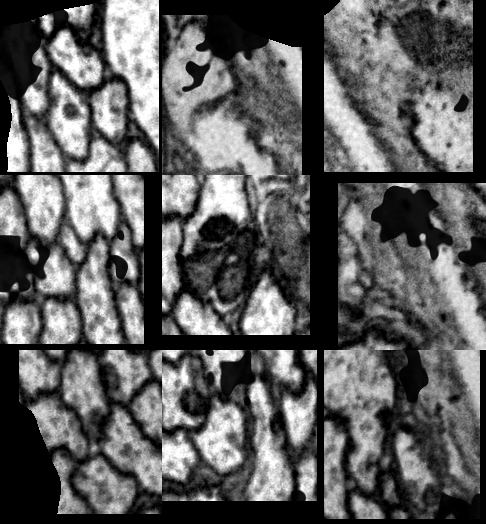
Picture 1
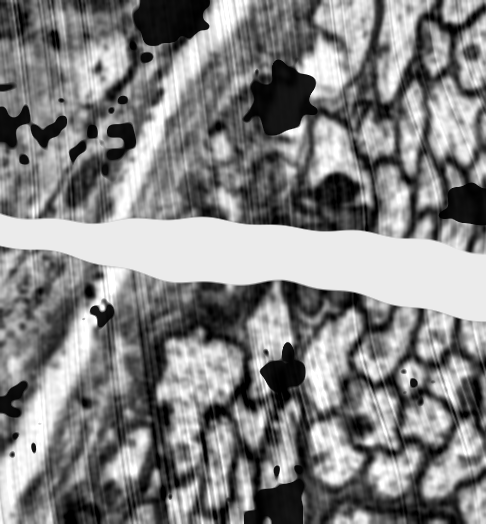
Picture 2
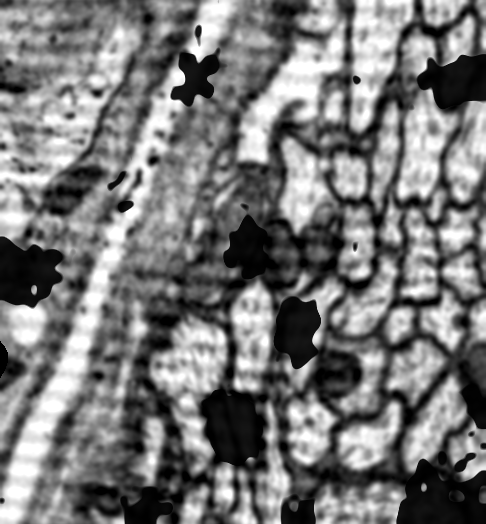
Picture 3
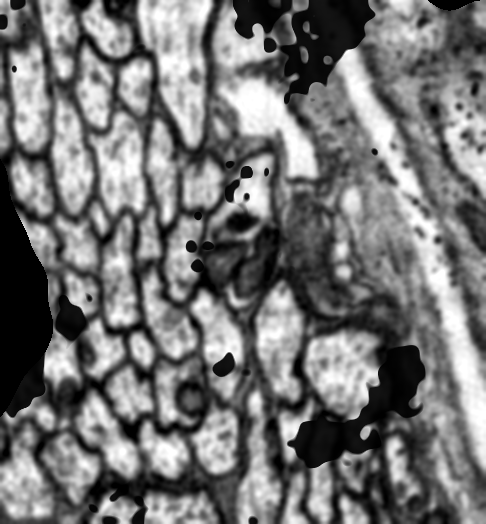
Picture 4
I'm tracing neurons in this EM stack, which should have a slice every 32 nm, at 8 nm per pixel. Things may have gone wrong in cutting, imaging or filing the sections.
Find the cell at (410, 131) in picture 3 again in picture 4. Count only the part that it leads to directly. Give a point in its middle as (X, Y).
(120, 153)

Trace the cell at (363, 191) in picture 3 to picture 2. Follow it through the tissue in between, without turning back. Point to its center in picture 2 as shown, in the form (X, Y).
(376, 135)

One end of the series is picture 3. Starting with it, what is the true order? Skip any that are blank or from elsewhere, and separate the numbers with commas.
3, 4, 1, 2

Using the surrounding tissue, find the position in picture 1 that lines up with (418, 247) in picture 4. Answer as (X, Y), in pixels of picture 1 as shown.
(425, 258)

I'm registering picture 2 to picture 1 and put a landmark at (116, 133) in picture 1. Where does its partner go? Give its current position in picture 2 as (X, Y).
(430, 74)

